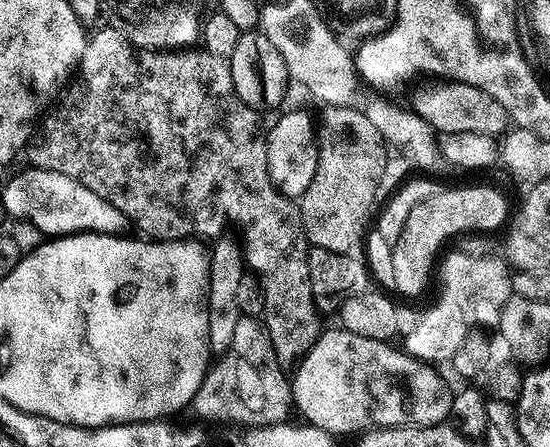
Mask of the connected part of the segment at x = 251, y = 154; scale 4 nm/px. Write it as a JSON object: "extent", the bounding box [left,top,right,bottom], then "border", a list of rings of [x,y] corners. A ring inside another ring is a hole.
{"extent":[25,25,321,369],"border":[[[106,25],[100,26],[99,29],[100,31],[96,35],[92,34],[87,40],[77,74],[64,86],[61,94],[54,100],[53,106],[38,120],[37,126],[32,130],[31,138],[28,139],[25,148],[25,156],[27,155],[28,159],[26,162],[37,169],[65,173],[65,177],[73,177],[73,181],[81,181],[81,185],[85,185],[85,189],[93,189],[93,193],[97,193],[97,197],[105,197],[105,201],[109,201],[116,209],[121,209],[121,213],[125,213],[128,224],[132,228],[140,227],[144,231],[142,234],[151,241],[179,238],[176,234],[175,207],[195,207],[196,204],[199,204],[199,199],[203,199],[203,191],[223,191],[223,195],[219,195],[219,199],[223,199],[223,203],[227,203],[226,216],[243,226],[241,244],[246,266],[251,271],[255,270],[255,275],[259,278],[259,287],[263,290],[261,322],[267,328],[267,336],[273,345],[279,366],[284,369],[294,368],[299,360],[309,353],[309,349],[319,340],[321,334],[319,311],[315,308],[318,307],[317,300],[313,297],[309,281],[307,234],[303,232],[303,218],[296,200],[287,199],[281,194],[279,188],[273,185],[273,181],[269,177],[267,145],[261,134],[261,127],[259,131],[259,119],[255,116],[258,115],[256,108],[245,105],[241,101],[241,97],[235,95],[230,62],[221,57],[213,57],[213,53],[202,49],[143,49],[138,51],[117,29]]]}

